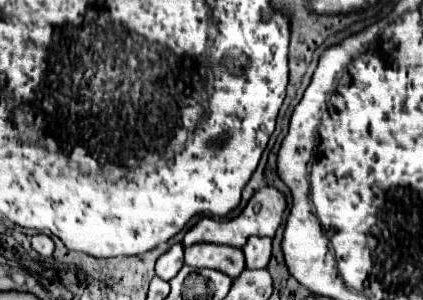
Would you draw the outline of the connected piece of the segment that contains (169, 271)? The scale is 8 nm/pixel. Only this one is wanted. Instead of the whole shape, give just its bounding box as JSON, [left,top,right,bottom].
[155,244,183,280]

